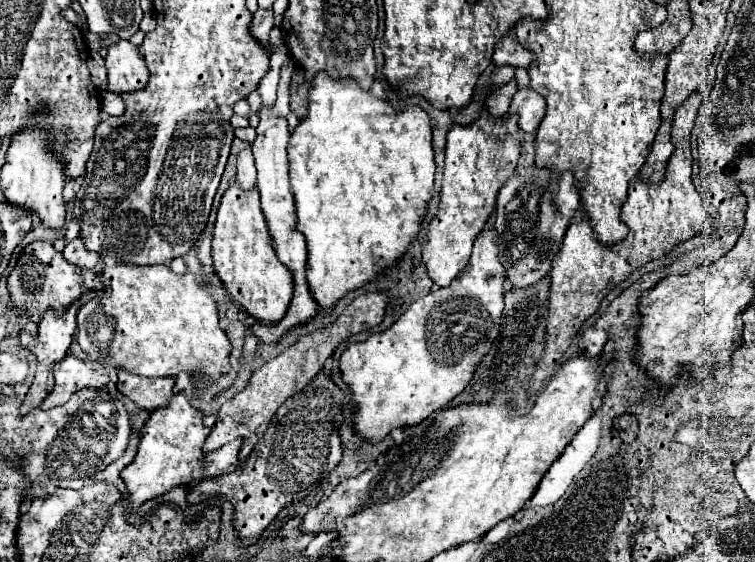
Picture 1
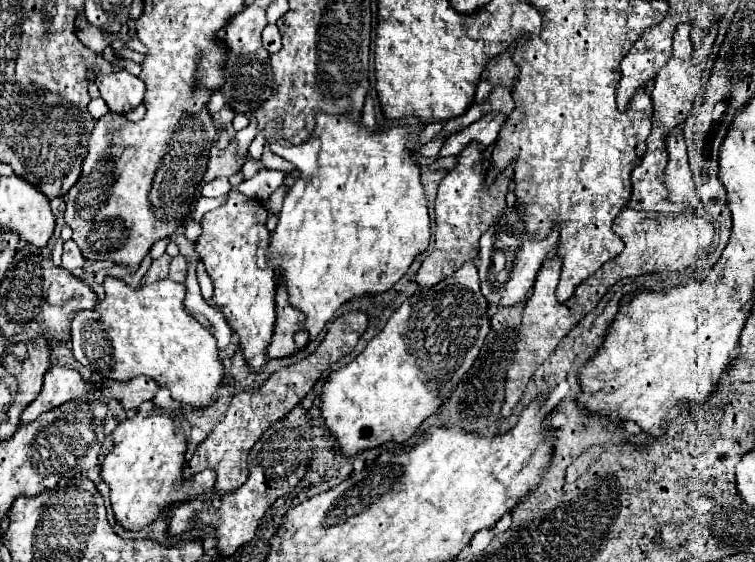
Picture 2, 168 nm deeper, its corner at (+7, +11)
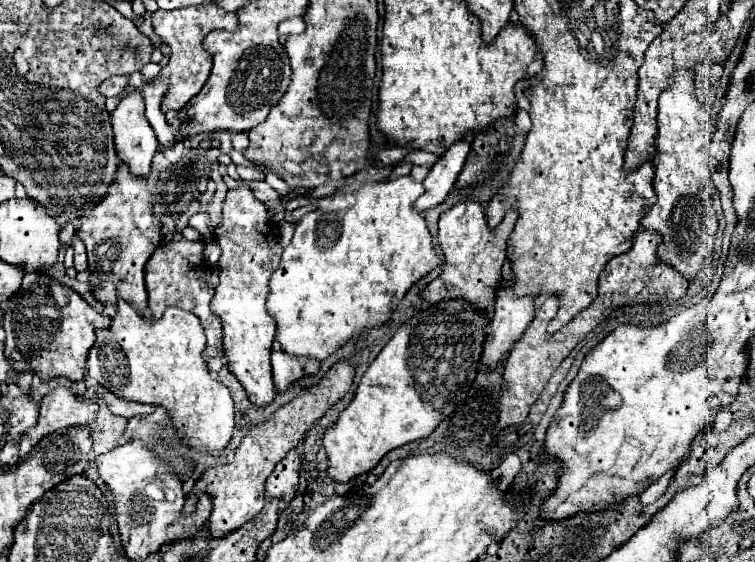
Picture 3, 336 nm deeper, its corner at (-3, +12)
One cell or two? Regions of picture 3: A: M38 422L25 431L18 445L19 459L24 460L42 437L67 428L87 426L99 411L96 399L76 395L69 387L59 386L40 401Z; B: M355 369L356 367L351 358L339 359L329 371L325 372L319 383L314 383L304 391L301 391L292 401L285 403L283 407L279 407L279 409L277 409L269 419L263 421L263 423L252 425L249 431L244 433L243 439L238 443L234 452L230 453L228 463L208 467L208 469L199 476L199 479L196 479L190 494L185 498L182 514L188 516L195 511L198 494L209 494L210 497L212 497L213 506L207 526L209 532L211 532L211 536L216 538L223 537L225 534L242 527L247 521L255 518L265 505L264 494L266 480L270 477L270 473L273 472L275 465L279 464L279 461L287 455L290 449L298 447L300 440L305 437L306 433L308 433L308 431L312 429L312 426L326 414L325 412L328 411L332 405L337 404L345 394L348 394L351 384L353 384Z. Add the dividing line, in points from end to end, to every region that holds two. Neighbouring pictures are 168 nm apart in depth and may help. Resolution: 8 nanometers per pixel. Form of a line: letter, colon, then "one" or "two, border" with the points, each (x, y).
A: one
B: one

